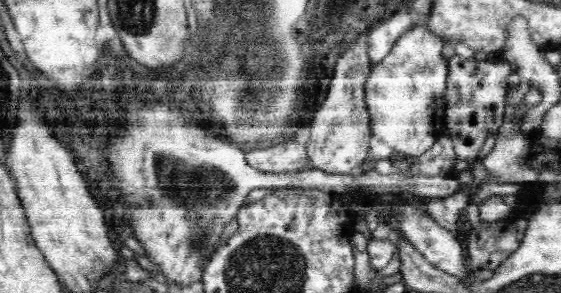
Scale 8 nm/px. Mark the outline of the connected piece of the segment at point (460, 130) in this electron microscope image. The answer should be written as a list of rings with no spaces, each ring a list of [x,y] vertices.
[[[452,54],[448,61],[449,75],[444,95],[448,135],[453,141],[453,169],[461,172],[472,169],[485,151],[486,145],[498,134],[503,124],[509,95],[508,77],[513,71],[502,62],[488,62],[483,57],[464,59]]]

